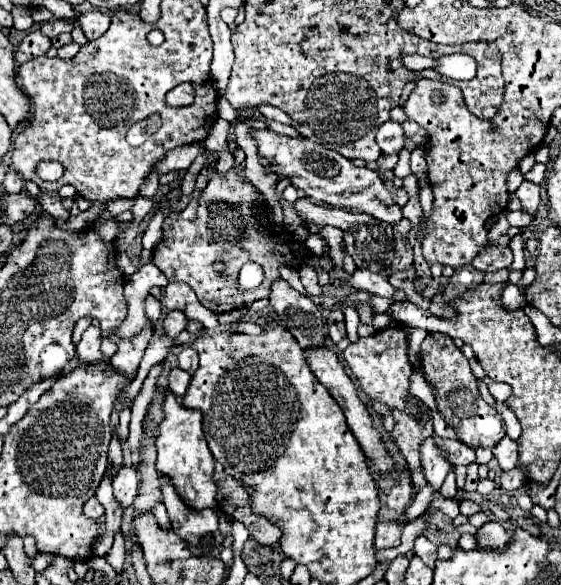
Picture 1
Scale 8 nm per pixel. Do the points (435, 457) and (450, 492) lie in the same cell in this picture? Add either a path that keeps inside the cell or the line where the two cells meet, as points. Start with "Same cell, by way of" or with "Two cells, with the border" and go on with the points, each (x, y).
Two cells, with the border (439, 491), (448, 472), (454, 468)

